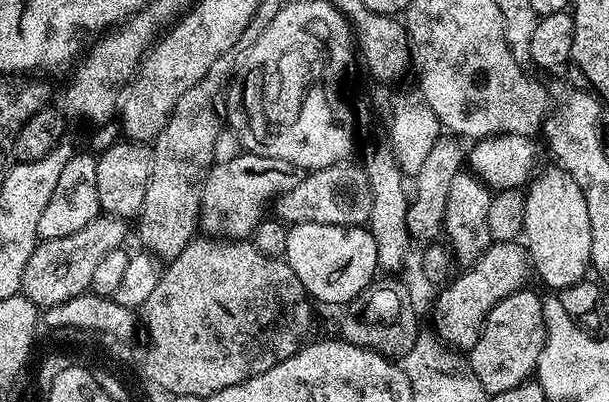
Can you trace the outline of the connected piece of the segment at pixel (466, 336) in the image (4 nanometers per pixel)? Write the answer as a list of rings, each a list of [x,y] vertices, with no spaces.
[[[519,240],[497,241],[488,246],[478,260],[471,262],[468,269],[457,272],[447,285],[439,290],[436,306],[432,309],[432,325],[435,336],[445,346],[456,351],[471,351],[484,326],[486,315],[499,301],[514,291],[525,288],[524,281],[530,277],[528,250]]]

